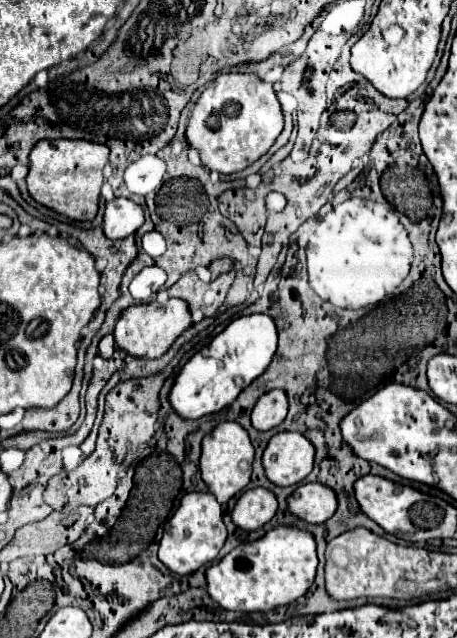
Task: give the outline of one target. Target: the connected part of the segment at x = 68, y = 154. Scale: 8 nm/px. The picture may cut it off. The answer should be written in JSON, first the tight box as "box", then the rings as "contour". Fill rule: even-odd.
{"box":[26,139,110,221],"contour":[[[42,139],[30,153],[30,171],[26,177],[30,195],[60,215],[76,221],[92,221],[98,213],[100,187],[104,183],[102,169],[108,163],[110,149],[104,143],[84,139]]]}

